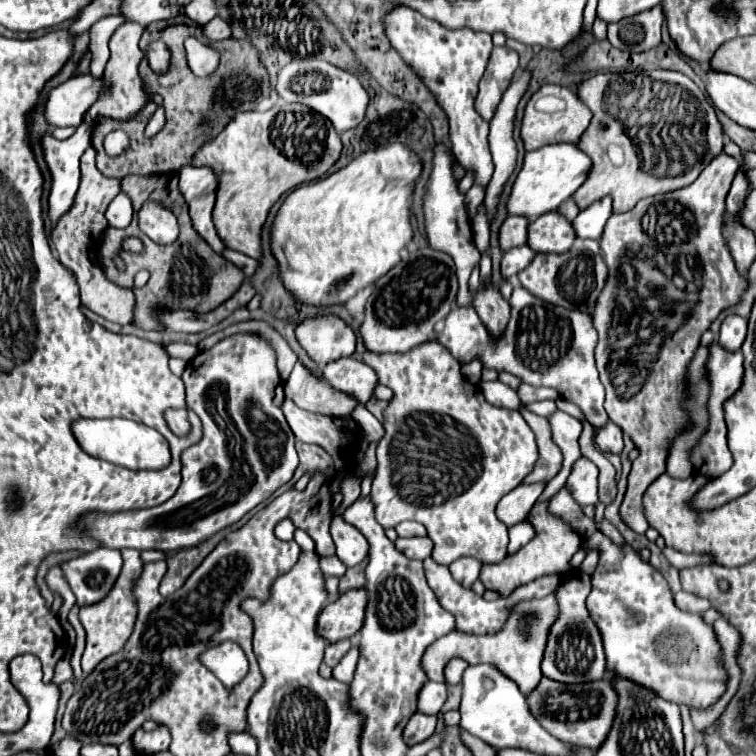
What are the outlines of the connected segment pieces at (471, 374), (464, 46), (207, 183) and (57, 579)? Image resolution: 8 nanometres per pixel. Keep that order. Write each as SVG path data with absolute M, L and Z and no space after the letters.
M475 357L471 363L467 363L467 365L461 367L461 373L463 373L471 383L477 385L477 383L481 381L481 369L483 369L483 367L481 367L481 361Z
M399 7L385 17L385 31L395 49L399 49L401 57L417 71L423 83L433 91L439 105L449 113L451 125L451 149L457 161L473 171L475 185L485 187L493 175L493 161L487 145L487 129L489 123L481 119L475 111L475 97L479 77L483 77L483 69L487 67L487 57L493 49L491 35L473 31L473 29L447 29L441 23L423 17L419 11L409 7Z
M185 165L179 171L179 189L187 199L195 231L199 231L199 235L211 245L211 249L221 255L225 251L225 243L215 233L211 221L211 211L215 205L215 189L217 189L215 171L205 165L203 167Z
M57 566L51 568L47 573L45 580L47 585L51 587L51 591L61 593L61 597L65 599L65 603L63 603L61 611L57 613L57 615L59 615L59 621L61 621L61 623L65 623L65 621L67 621L67 613L69 613L69 609L75 605L75 595L73 595L73 591L71 591L71 587L69 587L69 583L67 583L64 578L60 567Z

